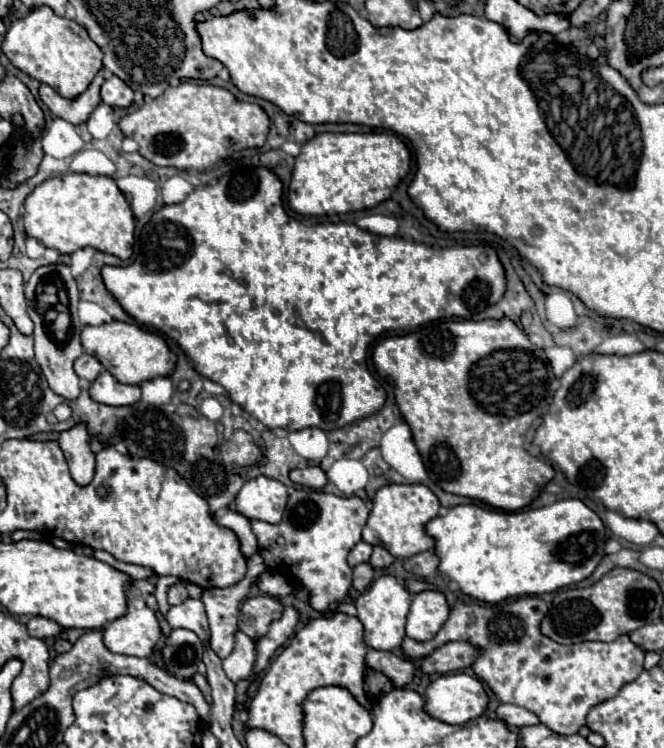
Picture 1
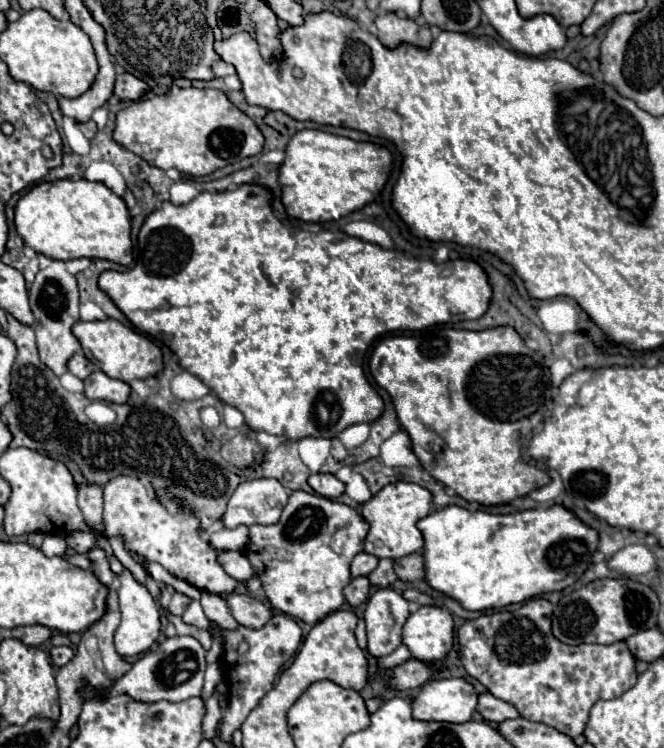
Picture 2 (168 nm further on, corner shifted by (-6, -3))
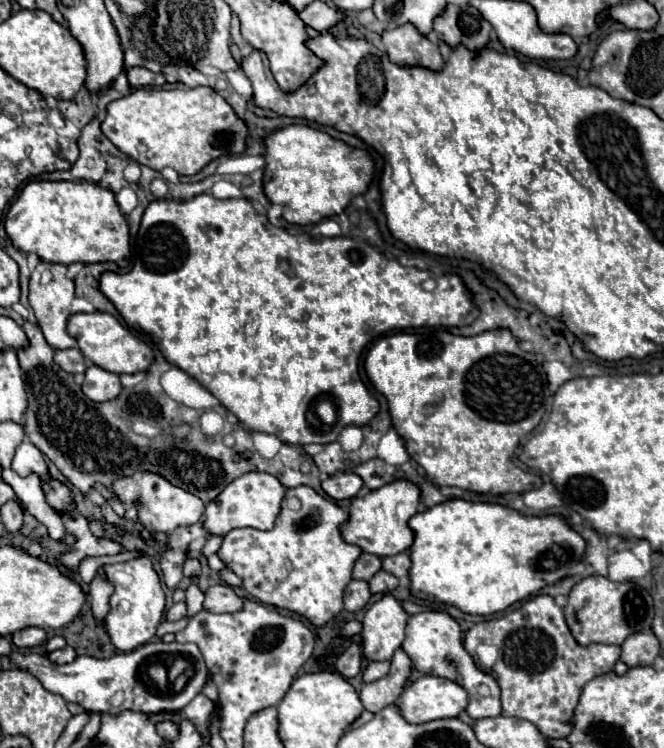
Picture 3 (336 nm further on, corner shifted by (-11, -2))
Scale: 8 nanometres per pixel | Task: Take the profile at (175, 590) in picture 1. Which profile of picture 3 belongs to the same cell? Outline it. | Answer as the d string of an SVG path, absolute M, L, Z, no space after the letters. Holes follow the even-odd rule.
M174 603L166 611L166 621L180 621L182 617L186 617L186 603Z

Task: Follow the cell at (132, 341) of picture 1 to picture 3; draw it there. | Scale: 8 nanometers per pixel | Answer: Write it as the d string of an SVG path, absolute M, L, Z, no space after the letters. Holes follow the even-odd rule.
M74 313L68 319L66 325L68 333L78 341L78 347L82 351L82 355L92 361L94 365L112 371L112 373L136 373L136 371L146 371L150 367L150 363L154 361L152 349L140 341L138 337L134 337L126 327L122 327L118 323L116 317L108 315L108 313Z

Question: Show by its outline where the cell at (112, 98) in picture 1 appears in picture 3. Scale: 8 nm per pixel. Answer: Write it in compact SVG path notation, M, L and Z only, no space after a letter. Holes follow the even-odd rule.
M130 67L126 73L128 73L128 81L132 87L162 87L162 85L166 85L166 79L162 73L152 73L144 67Z

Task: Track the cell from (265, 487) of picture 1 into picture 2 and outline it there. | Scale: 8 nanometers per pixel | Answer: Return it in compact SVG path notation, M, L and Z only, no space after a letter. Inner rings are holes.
M257 478L239 484L223 514L223 524L235 528L239 524L277 524L289 494L275 478Z

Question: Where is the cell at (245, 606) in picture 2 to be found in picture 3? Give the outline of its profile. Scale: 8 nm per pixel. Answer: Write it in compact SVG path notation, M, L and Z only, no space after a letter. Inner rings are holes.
M228 585L208 587L204 591L204 609L210 613L234 613L242 609L242 599Z

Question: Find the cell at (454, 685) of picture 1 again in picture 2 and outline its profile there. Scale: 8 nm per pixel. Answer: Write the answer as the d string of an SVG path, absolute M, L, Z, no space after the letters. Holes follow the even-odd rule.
M463 678L429 680L413 700L413 716L425 722L463 724L473 718L477 700L475 686Z

